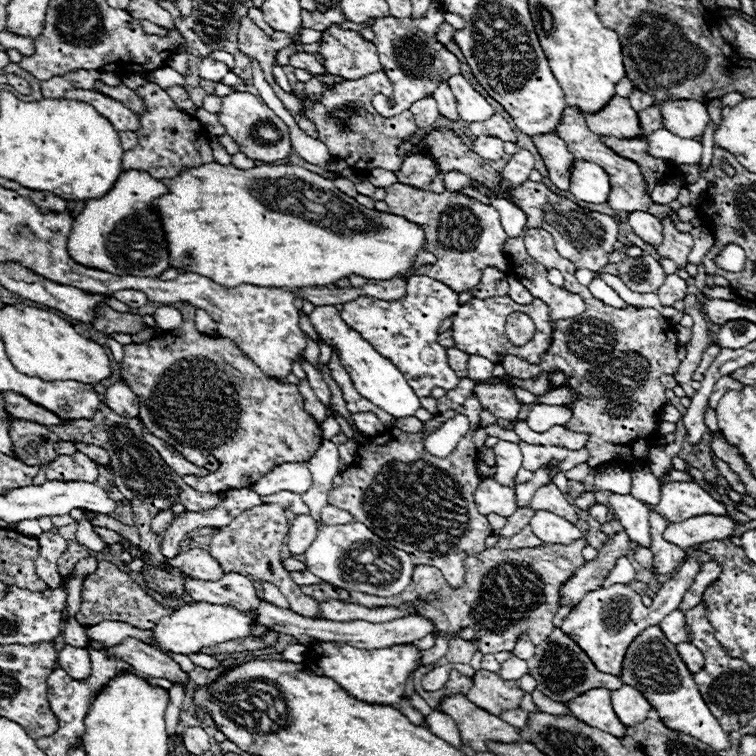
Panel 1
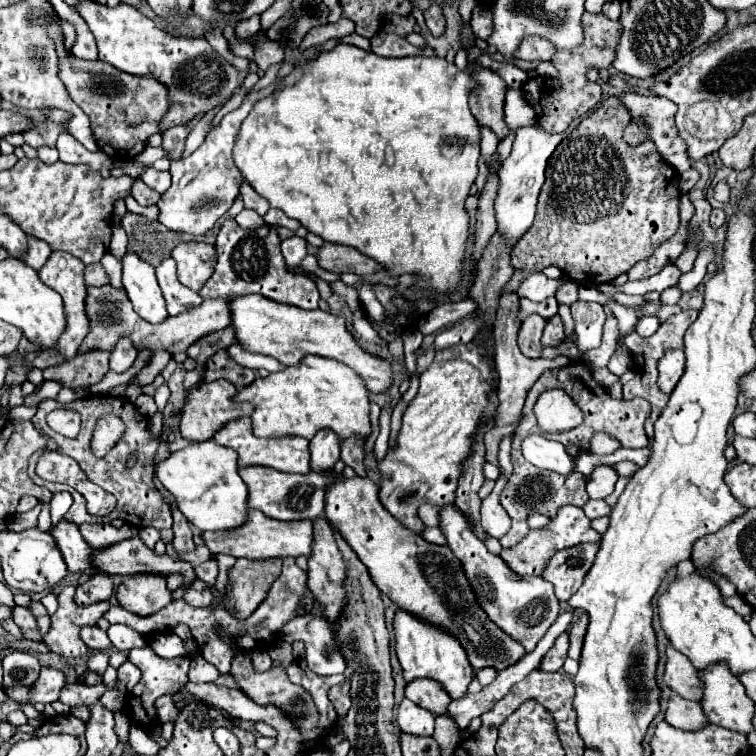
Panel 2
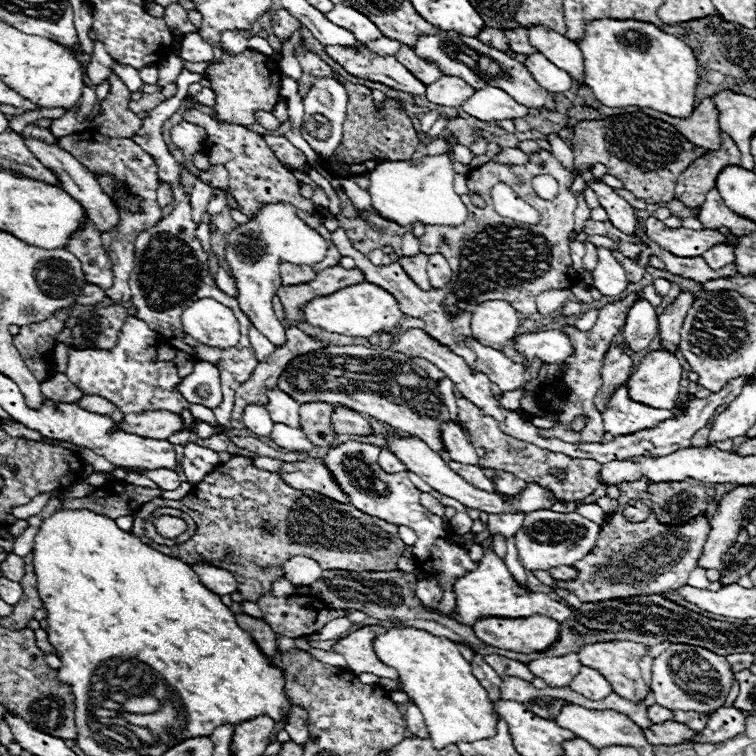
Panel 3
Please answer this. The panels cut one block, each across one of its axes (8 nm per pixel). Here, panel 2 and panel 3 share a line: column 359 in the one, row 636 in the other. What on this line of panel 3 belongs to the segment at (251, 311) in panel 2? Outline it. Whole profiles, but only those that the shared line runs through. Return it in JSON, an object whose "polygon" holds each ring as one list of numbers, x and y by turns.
{"polygon":[[364,626,354,630,352,634,348,634,346,638,340,638,332,650,342,654,348,660,348,670,352,670,354,674,360,672,372,672,380,678,398,678,398,672,394,672,394,668,388,668,386,664,382,664,372,648,372,640,382,634,386,628,382,626]]}

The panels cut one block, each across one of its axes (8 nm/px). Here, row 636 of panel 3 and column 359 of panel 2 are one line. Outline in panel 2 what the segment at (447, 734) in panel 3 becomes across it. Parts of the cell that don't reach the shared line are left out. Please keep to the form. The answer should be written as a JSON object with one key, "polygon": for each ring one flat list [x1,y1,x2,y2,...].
{"polygon":[[306,356,298,368,284,368,266,378,256,378,234,398,236,402,250,402,256,406,252,426,258,438,302,436,312,440,318,430,332,430,340,440,356,436,366,442,372,434,366,384,352,368,330,358]]}

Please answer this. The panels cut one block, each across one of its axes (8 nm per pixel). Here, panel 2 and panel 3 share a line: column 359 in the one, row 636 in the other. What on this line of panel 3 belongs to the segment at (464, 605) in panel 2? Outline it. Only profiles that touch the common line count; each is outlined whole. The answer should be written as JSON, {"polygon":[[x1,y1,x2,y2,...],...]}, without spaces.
{"polygon":[[488,616,488,620,476,620,474,624,474,632,484,644,522,654,548,648,558,638,558,630,560,624,548,616,528,616,524,620,496,620,496,616]]}

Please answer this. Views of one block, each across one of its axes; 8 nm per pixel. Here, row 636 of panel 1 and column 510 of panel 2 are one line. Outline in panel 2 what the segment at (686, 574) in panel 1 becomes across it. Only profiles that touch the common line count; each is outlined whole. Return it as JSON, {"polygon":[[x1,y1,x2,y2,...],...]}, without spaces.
{"polygon":[[448,504,440,510,440,530,448,540,448,548,460,558,466,578,470,580,474,594,490,620,494,620,506,634,514,636,514,640,518,640,526,652,532,652,560,614,560,602,550,582,540,576,518,576,506,568,502,558,490,554,484,542,470,532,466,518,456,510,456,504]]}

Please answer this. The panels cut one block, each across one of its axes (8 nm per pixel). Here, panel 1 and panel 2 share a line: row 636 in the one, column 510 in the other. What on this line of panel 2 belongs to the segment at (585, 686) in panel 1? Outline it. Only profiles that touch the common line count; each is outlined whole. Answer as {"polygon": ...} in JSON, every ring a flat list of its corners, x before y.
{"polygon":[[562,506,546,528,530,530,530,534,526,534,522,542,518,542,514,548,502,548,502,552,498,556,516,574,542,576,544,566,548,564,548,560,558,550,564,550,564,548,570,548,570,546,576,546,576,544,582,544,582,542,598,542,598,540,600,540,600,534,590,526,590,518,586,518,582,508,578,508,578,506]]}

